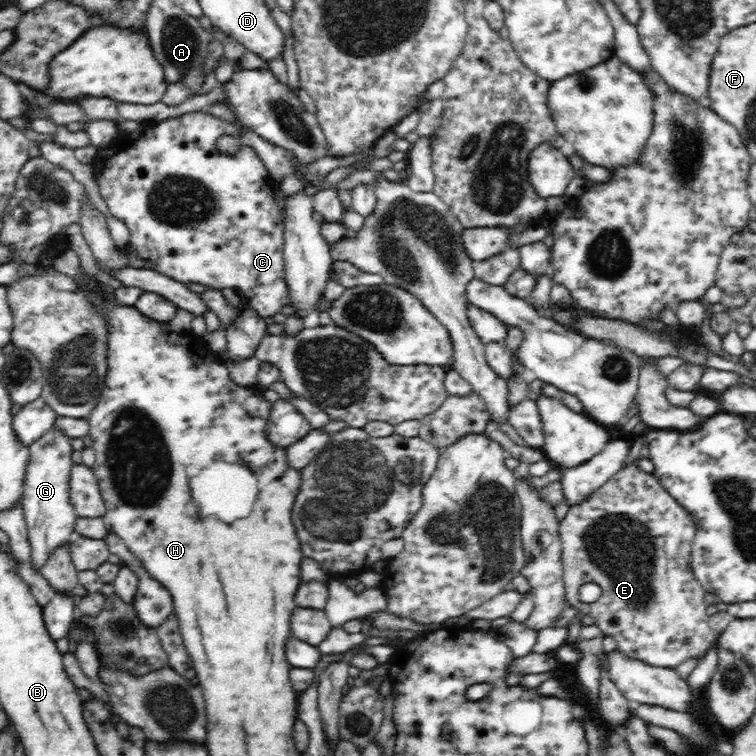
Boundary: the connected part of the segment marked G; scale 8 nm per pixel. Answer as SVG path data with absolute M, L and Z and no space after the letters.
M56 423L46 430L36 442L30 444L30 462L24 480L24 494L20 504L24 511L28 526L28 539L31 540L32 557L31 567L37 572L46 564L50 554L70 544L75 533L77 514L71 502L70 478L71 470L75 465L72 461L72 446L70 435L58 427Z

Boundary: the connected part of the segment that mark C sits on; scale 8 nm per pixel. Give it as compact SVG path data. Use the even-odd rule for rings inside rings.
M205 110L195 111L184 114L183 116L156 121L154 128L144 126L137 135L130 135L127 132L117 133L112 138L110 145L98 149L98 156L94 159L94 175L97 179L99 192L106 202L110 214L122 220L129 230L129 243L125 246L129 258L129 265L138 269L150 269L165 274L174 280L188 284L204 284L214 289L234 288L238 290L247 307L253 308L262 318L272 318L274 314L280 311L280 308L290 305L290 295L286 286L283 260L283 214L274 199L273 182L270 180L267 167L262 159L256 154L256 150L248 147L246 144L234 153L222 153L216 149L216 140L220 136L230 135L238 136L240 130L236 124L219 118L219 116L210 115Z

